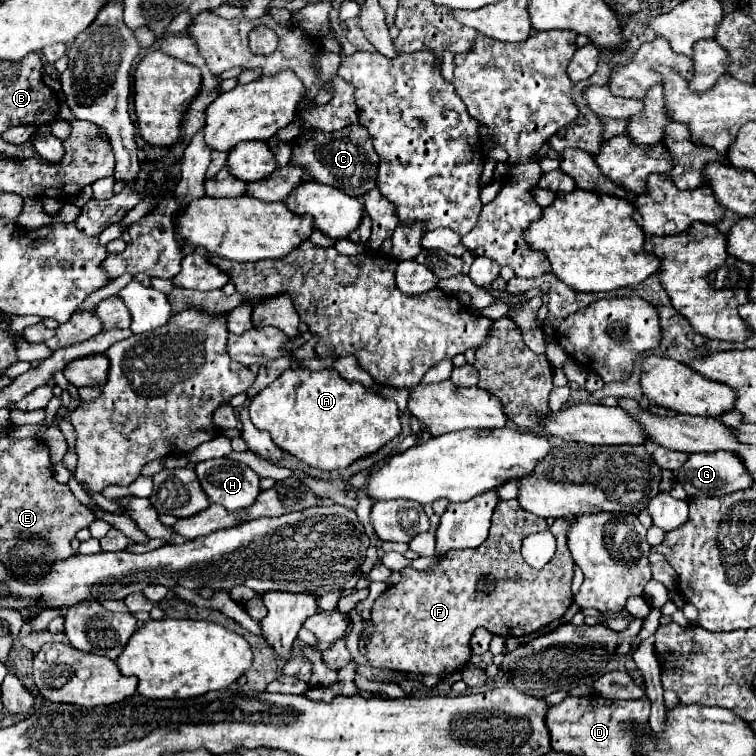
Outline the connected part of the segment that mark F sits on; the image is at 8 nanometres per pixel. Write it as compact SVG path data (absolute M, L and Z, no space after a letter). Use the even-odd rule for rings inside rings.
M502 500L492 516L492 526L486 542L472 550L450 550L440 556L440 560L428 570L402 568L400 582L386 588L372 606L372 620L366 622L362 636L370 636L368 640L368 660L374 668L390 668L402 674L420 674L420 676L440 676L448 678L458 672L468 658L472 656L470 638L476 628L492 628L488 632L504 632L504 636L524 636L534 634L538 628L550 624L564 616L568 606L572 604L570 584L574 578L574 560L568 550L568 530L572 520L558 518L552 524L552 534L558 542L558 550L554 558L542 568L534 570L528 566L520 554L522 540L534 532L542 532L546 528L546 520L524 510L518 500ZM480 578L486 578L488 584L478 588Z

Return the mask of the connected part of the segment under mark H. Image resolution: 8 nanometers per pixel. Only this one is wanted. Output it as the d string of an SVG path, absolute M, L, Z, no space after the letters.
M228 458L204 460L196 464L196 474L208 500L226 510L240 510L250 506L260 494L260 476Z

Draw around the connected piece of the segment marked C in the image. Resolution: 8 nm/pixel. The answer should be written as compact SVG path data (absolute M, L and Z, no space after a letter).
M350 124L336 132L308 132L290 142L290 164L304 168L304 178L330 184L348 196L362 196L376 186L376 152L368 142L368 132L360 124Z

